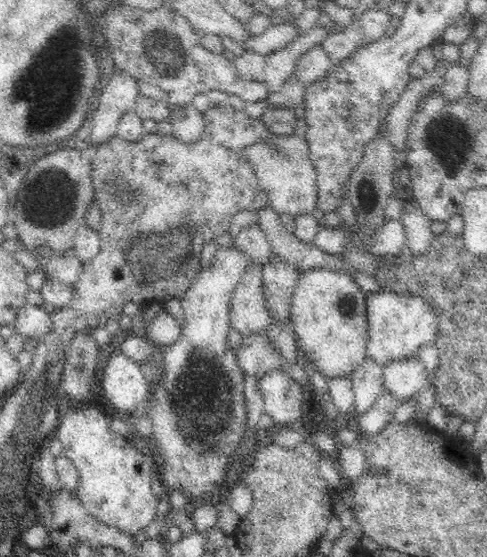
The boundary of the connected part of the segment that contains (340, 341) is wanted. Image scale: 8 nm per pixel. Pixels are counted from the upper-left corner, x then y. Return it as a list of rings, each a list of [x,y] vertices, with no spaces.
[[[329,268],[312,269],[306,272],[294,292],[290,318],[288,323],[294,330],[294,338],[302,347],[306,357],[310,359],[318,371],[327,377],[350,376],[351,372],[363,361],[367,355],[368,319],[367,295],[359,288],[354,275],[341,270]]]

